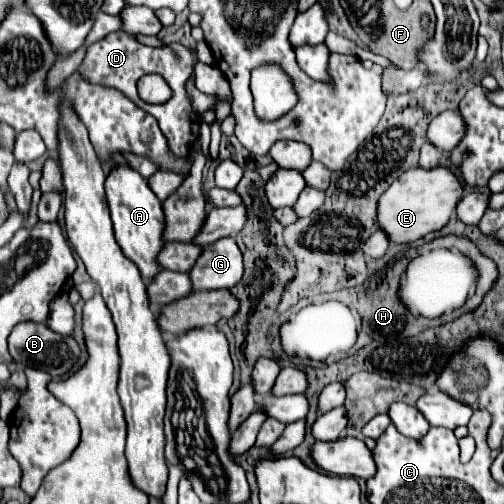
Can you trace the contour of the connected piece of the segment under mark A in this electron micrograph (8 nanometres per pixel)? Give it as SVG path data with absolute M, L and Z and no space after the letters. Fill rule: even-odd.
M114 165L112 171L106 177L106 201L110 207L112 223L116 241L120 243L124 255L136 263L142 277L150 281L156 273L160 273L160 265L156 263L156 255L160 253L164 241L162 241L162 229L164 229L164 211L162 203L154 195L154 191L148 187L148 181L132 167L128 165Z

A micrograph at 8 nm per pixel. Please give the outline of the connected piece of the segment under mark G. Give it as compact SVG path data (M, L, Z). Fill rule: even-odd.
M224 237L218 239L218 243L204 247L200 259L196 259L188 275L192 279L194 291L210 291L234 287L242 279L242 273L242 253L232 237Z

